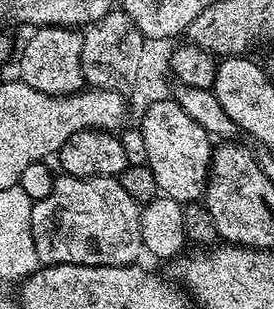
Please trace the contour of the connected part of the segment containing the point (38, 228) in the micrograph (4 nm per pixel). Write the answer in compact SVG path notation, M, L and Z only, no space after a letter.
M59 176L51 193L34 202L32 207L32 239L36 243L36 255L42 265L133 265L143 252L140 235L142 210L137 201L120 187L112 177Z

